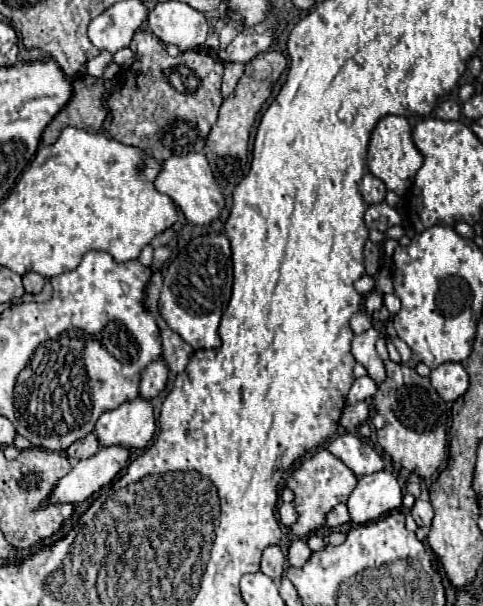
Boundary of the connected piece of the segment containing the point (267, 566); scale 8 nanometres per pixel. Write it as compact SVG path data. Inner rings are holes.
M269 546L265 552L263 552L263 560L261 560L261 572L265 576L269 576L271 580L279 582L283 578L283 572L287 568L287 558L285 554L281 552L279 546Z

